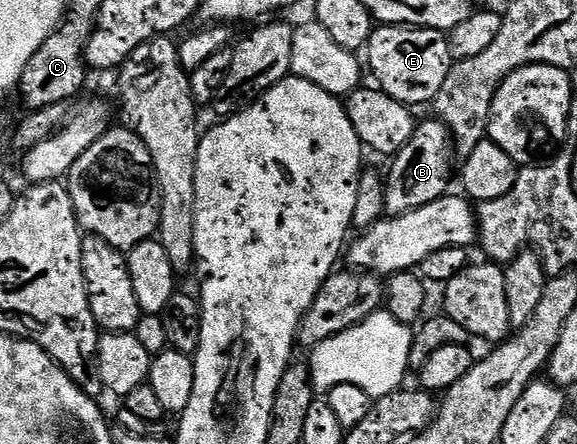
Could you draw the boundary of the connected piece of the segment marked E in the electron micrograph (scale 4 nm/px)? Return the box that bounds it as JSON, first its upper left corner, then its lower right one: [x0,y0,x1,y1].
[365,26,453,106]

